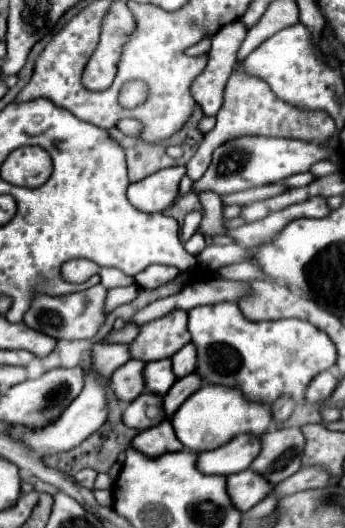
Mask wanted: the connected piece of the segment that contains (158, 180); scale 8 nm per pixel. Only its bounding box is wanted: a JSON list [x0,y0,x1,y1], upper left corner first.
[128,166,186,212]

